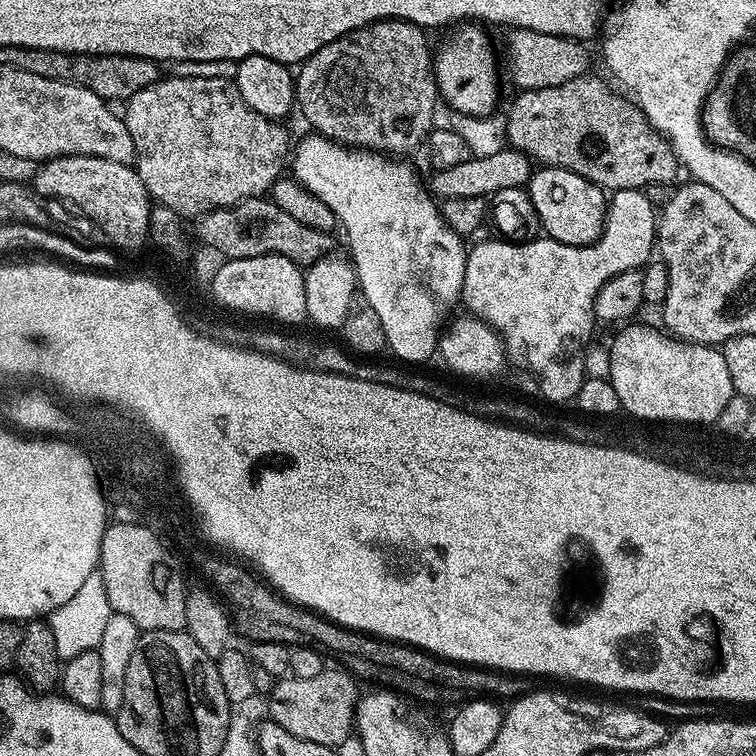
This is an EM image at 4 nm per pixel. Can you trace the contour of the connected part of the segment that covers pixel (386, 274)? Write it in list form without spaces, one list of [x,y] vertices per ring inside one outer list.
[[[319,134],[308,135],[312,136],[306,137],[297,148],[295,145],[294,155],[290,160],[291,171],[294,173],[295,180],[303,188],[310,190],[310,194],[322,198],[322,202],[326,202],[326,206],[330,206],[330,210],[334,210],[339,227],[342,229],[342,232],[344,228],[345,234],[348,235],[348,244],[352,247],[350,260],[356,270],[359,291],[370,302],[370,306],[374,306],[374,310],[378,313],[378,319],[382,321],[382,330],[388,339],[387,351],[389,353],[393,352],[398,358],[396,359],[397,361],[403,362],[408,366],[411,366],[410,364],[420,364],[423,360],[430,359],[431,356],[435,357],[438,352],[438,337],[441,335],[442,329],[449,319],[448,308],[452,308],[455,304],[458,304],[464,291],[464,275],[466,274],[466,258],[468,257],[465,241],[444,221],[444,215],[440,212],[440,204],[437,203],[431,191],[426,187],[425,181],[423,184],[416,177],[415,170],[408,165],[408,162],[400,158],[383,155],[379,152],[369,152],[345,146],[336,140],[331,140]]]

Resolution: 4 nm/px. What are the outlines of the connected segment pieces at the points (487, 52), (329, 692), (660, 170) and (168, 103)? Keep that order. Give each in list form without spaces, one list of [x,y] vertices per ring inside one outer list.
[[[468,22],[455,29],[456,37],[444,44],[434,56],[436,69],[436,87],[439,95],[461,117],[491,117],[496,108],[496,99],[500,96],[500,76],[496,73],[496,56],[492,53],[492,44],[483,32],[483,27]]]
[[[325,667],[324,672],[314,678],[292,676],[277,679],[266,696],[267,715],[278,726],[282,726],[282,730],[290,730],[290,734],[298,734],[298,738],[306,738],[306,742],[322,742],[322,746],[331,748],[340,746],[354,732],[358,684],[351,672],[336,668]]]
[[[589,74],[574,78],[574,82],[562,82],[562,86],[546,86],[533,92],[521,91],[506,119],[507,143],[526,153],[537,165],[570,170],[594,182],[608,194],[631,188],[648,190],[651,184],[670,183],[676,176],[676,168],[678,172],[678,161],[667,138],[649,124],[642,110],[627,96],[617,91],[607,79],[604,80]]]
[[[175,74],[169,76],[169,80],[161,78],[156,83],[146,86],[146,90],[138,90],[138,94],[134,94],[126,102],[125,108],[128,109],[122,112],[124,124],[130,130],[130,138],[134,138],[134,150],[136,151],[134,167],[136,173],[142,178],[149,197],[156,204],[170,206],[170,210],[174,210],[181,218],[189,218],[188,216],[199,218],[205,212],[213,212],[215,208],[231,208],[233,204],[248,200],[251,196],[264,196],[271,189],[273,182],[280,179],[286,172],[286,161],[290,156],[290,144],[288,148],[288,132],[283,128],[285,125],[279,120],[271,120],[262,114],[258,114],[250,106],[246,106],[242,94],[238,94],[235,83],[231,79],[178,76]]]

